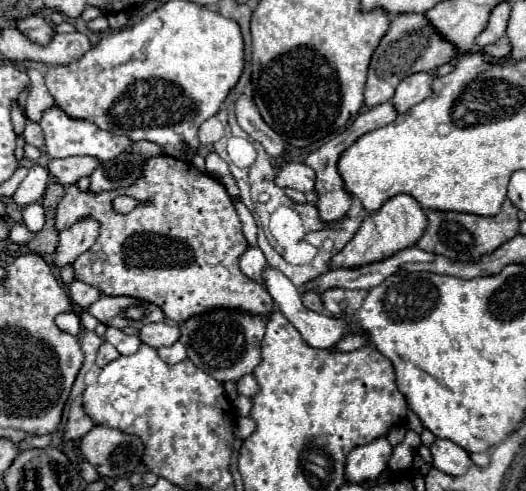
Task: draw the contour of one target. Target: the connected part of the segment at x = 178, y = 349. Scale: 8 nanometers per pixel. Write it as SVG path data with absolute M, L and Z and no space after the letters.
M174 342L172 346L164 346L164 348L158 348L158 354L164 362L168 364L178 364L186 358L186 348L182 346L182 342Z

